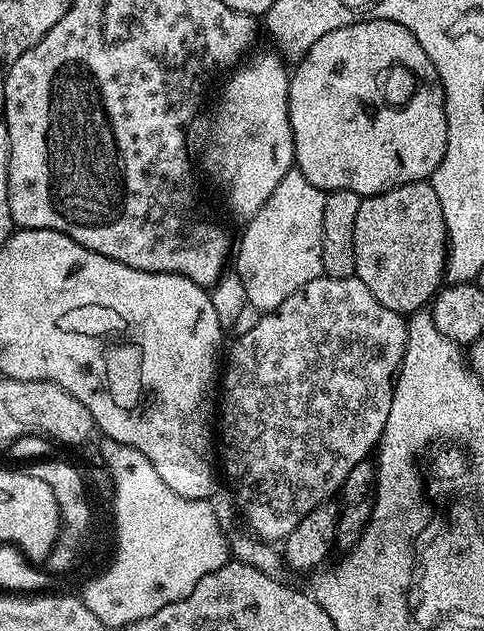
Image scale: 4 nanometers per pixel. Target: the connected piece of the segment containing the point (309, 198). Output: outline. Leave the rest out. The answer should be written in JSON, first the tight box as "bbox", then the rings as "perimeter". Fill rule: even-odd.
{"bbox":[233,166,328,313],"perimeter":[[[292,166],[285,178],[277,182],[265,206],[261,206],[261,210],[246,221],[247,229],[243,237],[237,240],[233,272],[245,286],[247,302],[259,313],[275,311],[281,302],[285,302],[285,298],[293,298],[297,290],[323,275],[321,226],[327,197],[328,193],[313,186],[313,182],[309,182],[299,168]]]}

